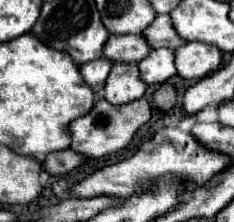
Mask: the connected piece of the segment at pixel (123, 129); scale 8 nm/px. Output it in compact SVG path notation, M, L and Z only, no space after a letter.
M139 98L137 102L129 102L125 106L113 106L107 100L99 100L89 114L85 114L73 122L71 150L85 154L85 156L95 156L95 158L117 152L117 150L125 148L133 140L135 132L149 120L151 120L151 104L145 98Z

